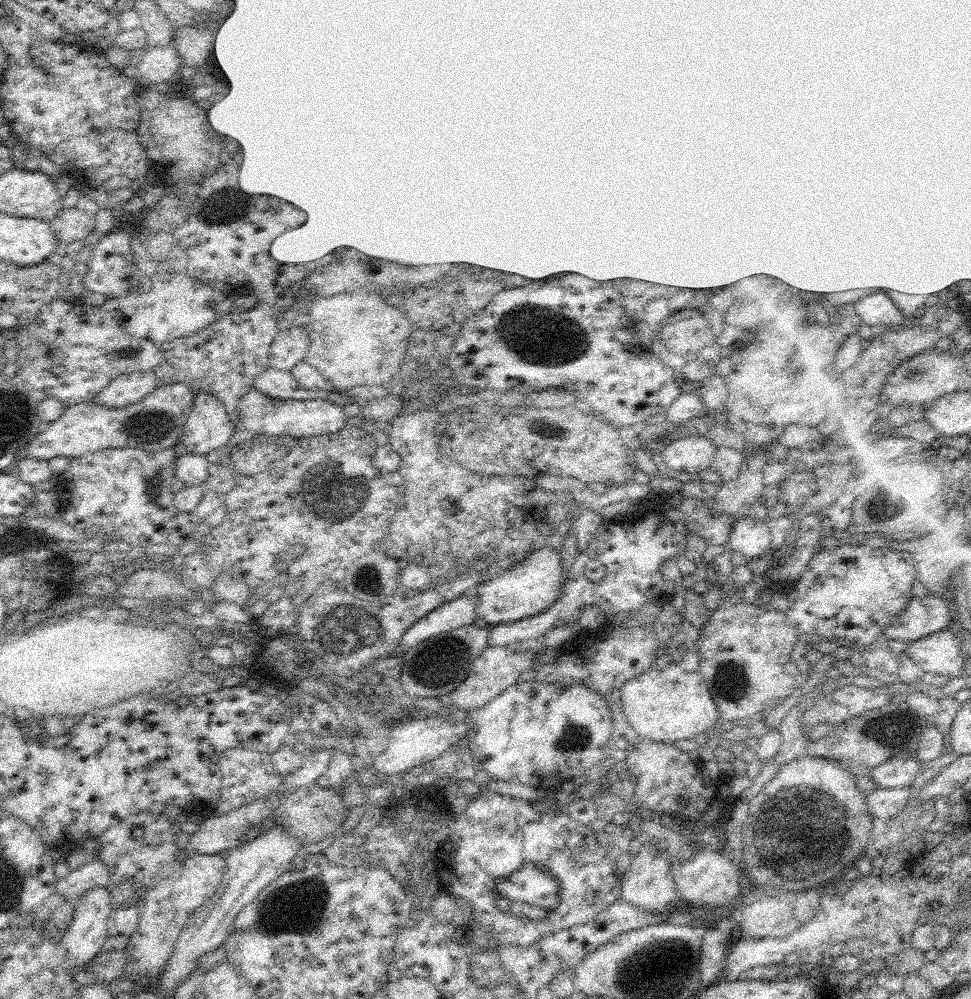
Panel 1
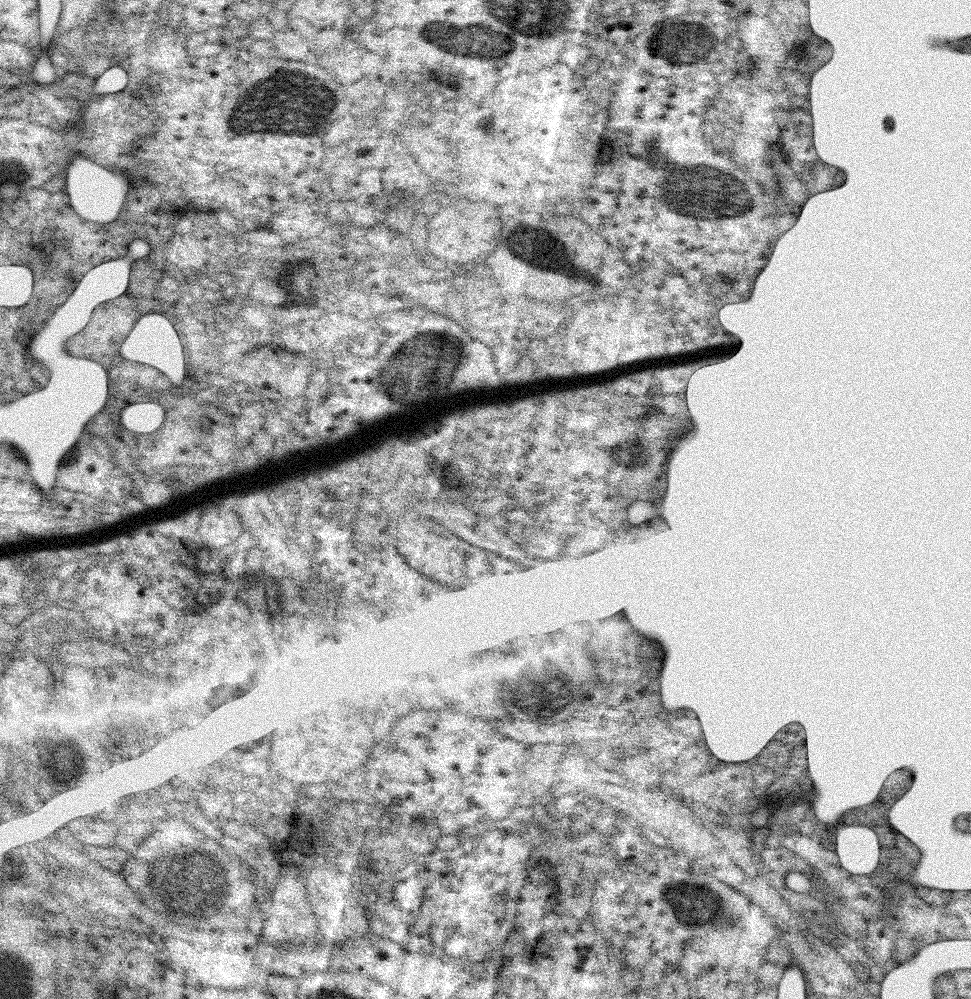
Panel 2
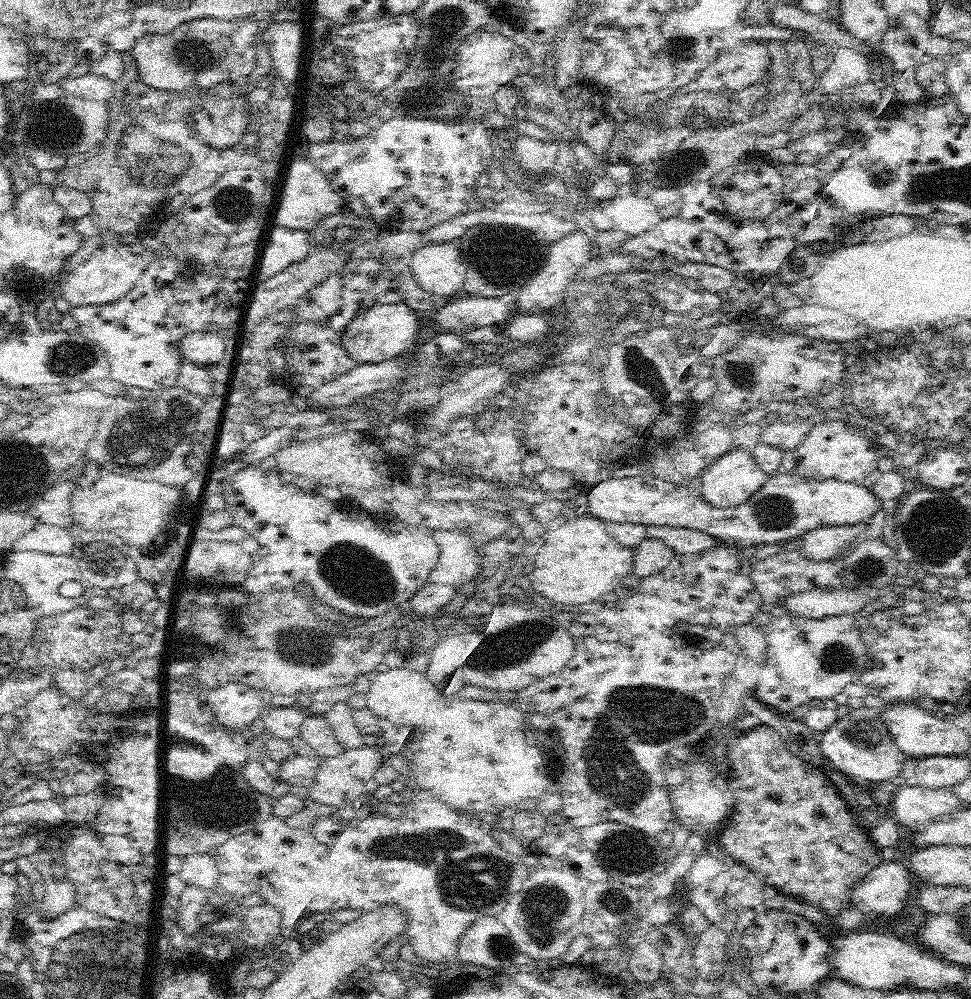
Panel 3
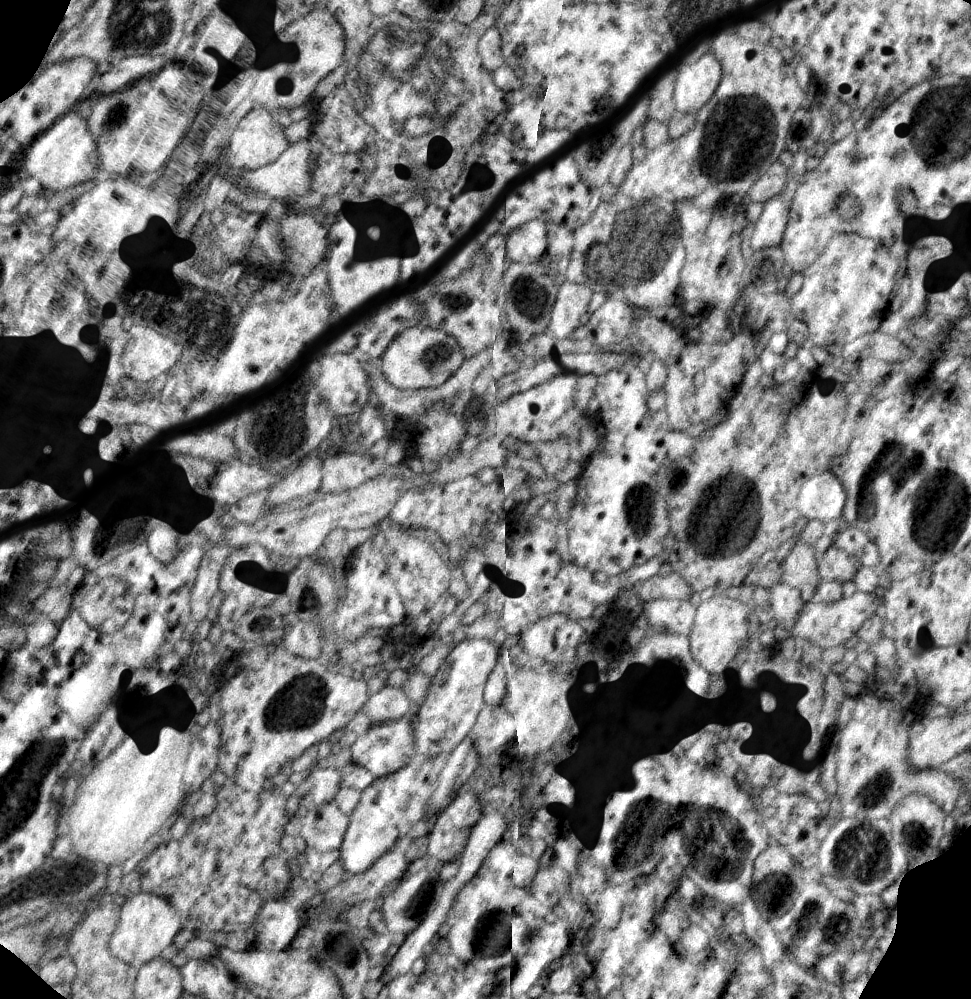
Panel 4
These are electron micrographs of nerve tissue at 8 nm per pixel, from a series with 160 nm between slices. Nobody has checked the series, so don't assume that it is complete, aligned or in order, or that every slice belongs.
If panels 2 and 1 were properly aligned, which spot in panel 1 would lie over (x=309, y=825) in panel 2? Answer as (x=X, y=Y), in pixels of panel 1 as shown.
(x=677, y=776)

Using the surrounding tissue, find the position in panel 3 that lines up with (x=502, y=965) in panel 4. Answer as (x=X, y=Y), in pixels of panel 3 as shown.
(x=864, y=678)

